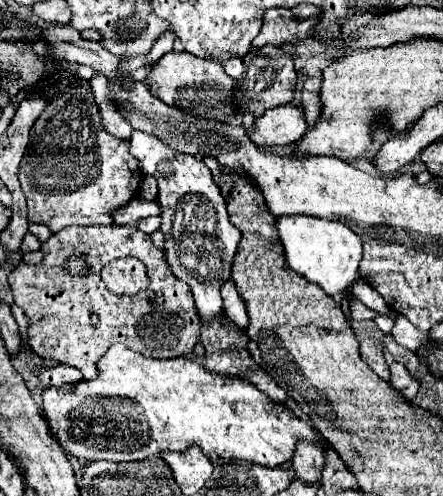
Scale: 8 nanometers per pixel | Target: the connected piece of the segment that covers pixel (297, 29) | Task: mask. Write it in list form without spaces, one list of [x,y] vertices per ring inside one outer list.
[[[271,9],[263,17],[261,33],[253,39],[253,47],[267,43],[287,45],[307,37],[313,27],[313,19],[297,19],[289,9]]]

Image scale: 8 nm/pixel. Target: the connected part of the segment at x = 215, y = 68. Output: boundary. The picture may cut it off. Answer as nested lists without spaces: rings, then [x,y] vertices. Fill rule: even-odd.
[[[171,51],[163,55],[153,65],[153,71],[147,75],[145,83],[149,85],[151,93],[169,103],[169,107],[189,111],[189,115],[197,115],[201,119],[229,123],[231,117],[243,115],[243,111],[235,103],[235,79],[229,77],[219,63],[197,59],[187,51]]]

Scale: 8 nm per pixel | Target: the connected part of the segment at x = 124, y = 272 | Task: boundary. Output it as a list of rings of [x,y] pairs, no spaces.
[[[121,257],[107,263],[101,271],[105,287],[115,295],[133,295],[149,287],[145,265],[133,257]]]

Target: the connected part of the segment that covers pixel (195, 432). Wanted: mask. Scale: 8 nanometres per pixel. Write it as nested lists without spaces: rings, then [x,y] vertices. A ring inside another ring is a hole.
[[[113,345],[97,363],[99,375],[93,381],[51,387],[43,391],[43,413],[53,439],[79,461],[141,461],[163,451],[185,451],[193,443],[213,461],[243,459],[265,467],[291,461],[299,439],[317,441],[313,429],[287,405],[273,403],[253,383],[239,377],[207,373],[201,363],[185,357],[145,359],[125,345]]]

